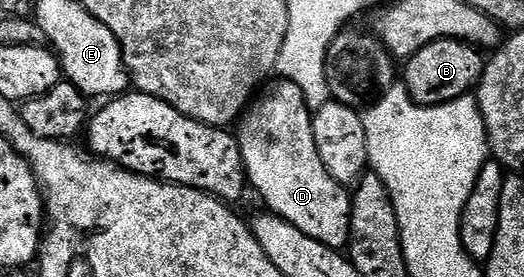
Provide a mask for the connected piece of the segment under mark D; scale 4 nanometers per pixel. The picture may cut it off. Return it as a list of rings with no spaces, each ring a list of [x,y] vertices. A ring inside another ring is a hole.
[[[279,77],[276,80],[248,106],[237,123],[237,138],[248,184],[253,191],[255,187],[270,214],[279,215],[286,223],[292,223],[301,229],[301,233],[313,237],[313,241],[321,241],[327,247],[336,249],[346,248],[351,242],[351,195],[344,184],[329,177],[329,169],[325,169],[321,153],[317,153],[317,141],[313,137],[311,124],[313,111],[307,108],[310,107],[309,101],[292,79]]]

